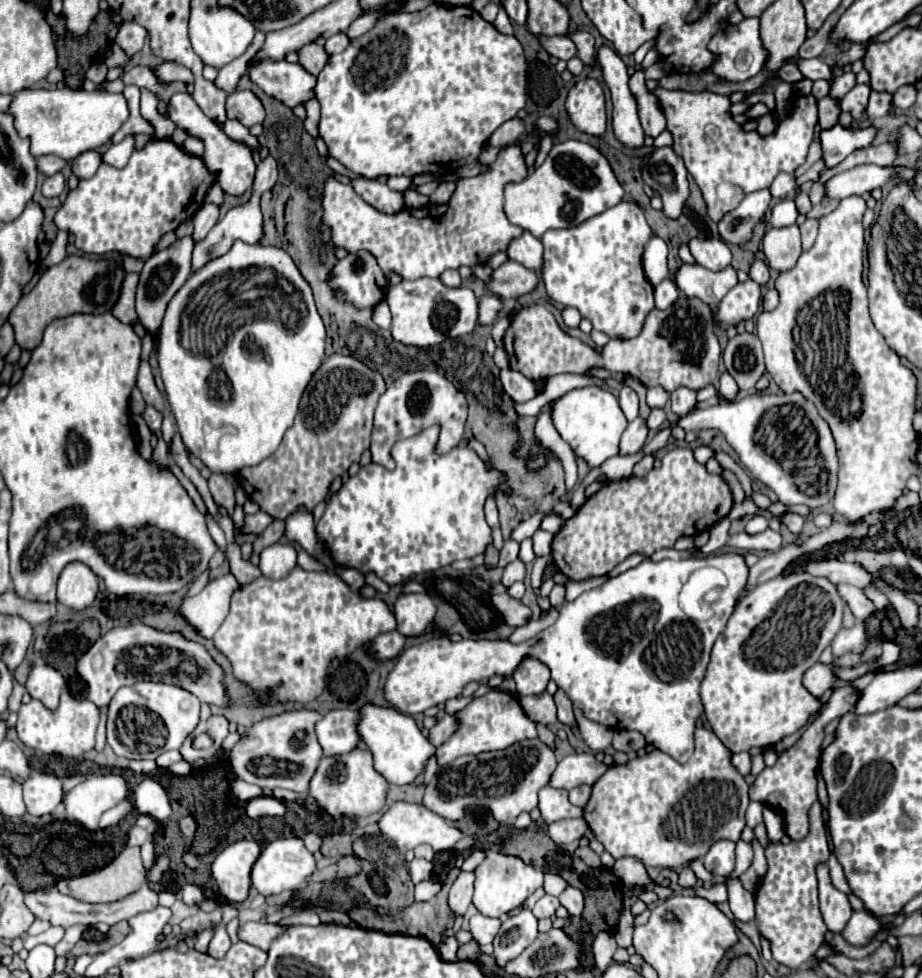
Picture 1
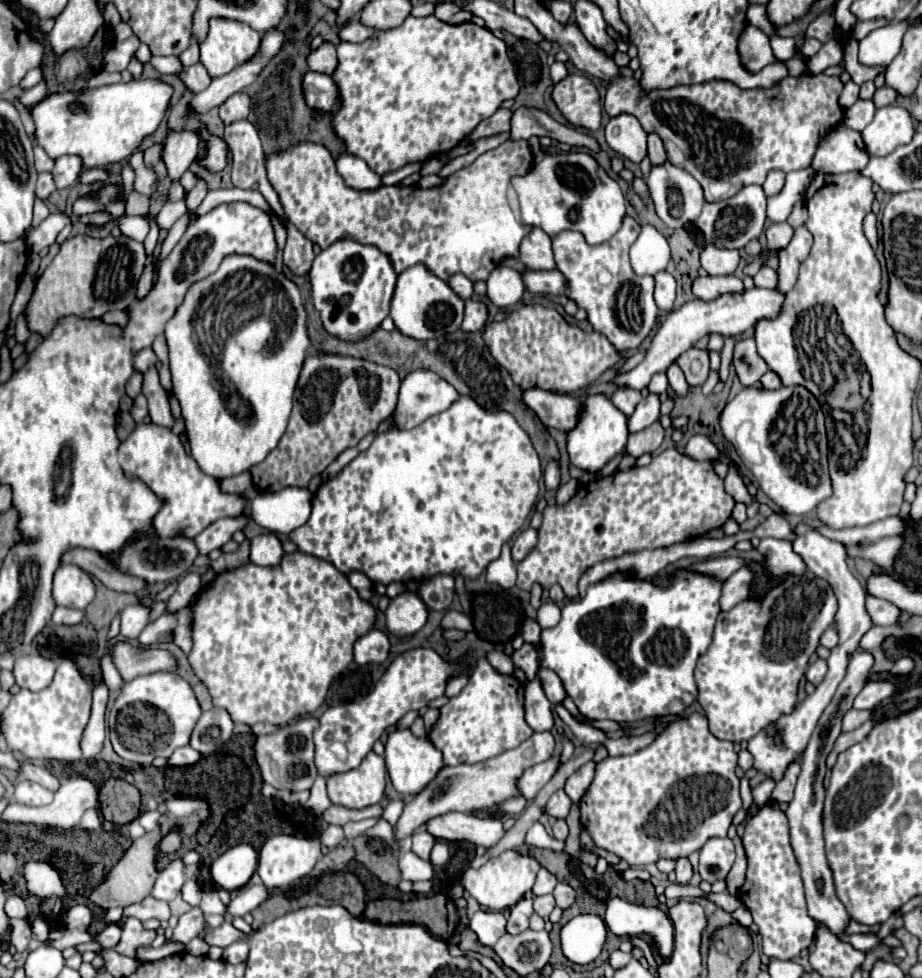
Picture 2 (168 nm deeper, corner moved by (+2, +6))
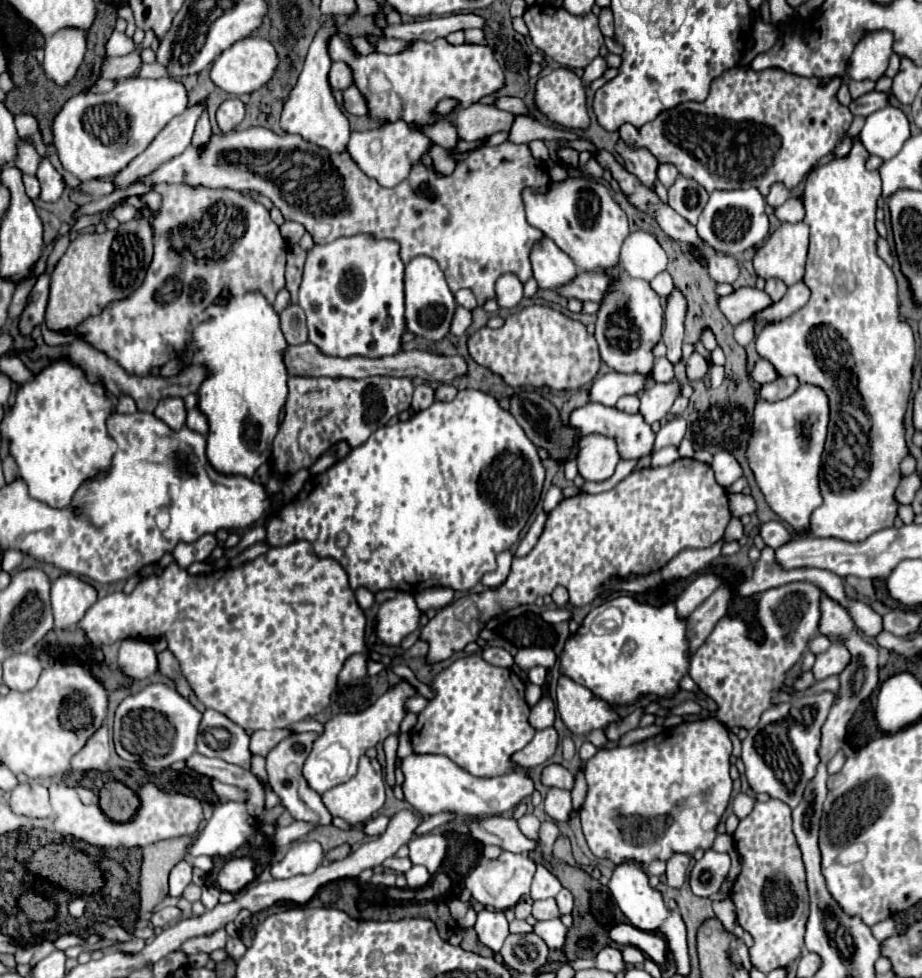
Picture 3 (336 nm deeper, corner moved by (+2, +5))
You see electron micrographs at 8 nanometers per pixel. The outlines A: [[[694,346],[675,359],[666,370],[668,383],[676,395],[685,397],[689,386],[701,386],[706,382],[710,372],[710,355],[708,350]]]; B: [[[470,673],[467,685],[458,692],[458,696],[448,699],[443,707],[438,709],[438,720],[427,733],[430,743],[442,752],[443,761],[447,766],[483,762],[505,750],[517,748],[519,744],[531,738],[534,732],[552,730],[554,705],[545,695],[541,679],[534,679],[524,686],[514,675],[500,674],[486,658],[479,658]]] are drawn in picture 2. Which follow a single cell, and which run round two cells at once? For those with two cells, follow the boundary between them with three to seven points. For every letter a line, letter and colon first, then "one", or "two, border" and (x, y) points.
A: two, border (677, 359), (676, 362), (689, 385)
B: two, border (525, 686), (523, 690), (523, 717), (534, 731)

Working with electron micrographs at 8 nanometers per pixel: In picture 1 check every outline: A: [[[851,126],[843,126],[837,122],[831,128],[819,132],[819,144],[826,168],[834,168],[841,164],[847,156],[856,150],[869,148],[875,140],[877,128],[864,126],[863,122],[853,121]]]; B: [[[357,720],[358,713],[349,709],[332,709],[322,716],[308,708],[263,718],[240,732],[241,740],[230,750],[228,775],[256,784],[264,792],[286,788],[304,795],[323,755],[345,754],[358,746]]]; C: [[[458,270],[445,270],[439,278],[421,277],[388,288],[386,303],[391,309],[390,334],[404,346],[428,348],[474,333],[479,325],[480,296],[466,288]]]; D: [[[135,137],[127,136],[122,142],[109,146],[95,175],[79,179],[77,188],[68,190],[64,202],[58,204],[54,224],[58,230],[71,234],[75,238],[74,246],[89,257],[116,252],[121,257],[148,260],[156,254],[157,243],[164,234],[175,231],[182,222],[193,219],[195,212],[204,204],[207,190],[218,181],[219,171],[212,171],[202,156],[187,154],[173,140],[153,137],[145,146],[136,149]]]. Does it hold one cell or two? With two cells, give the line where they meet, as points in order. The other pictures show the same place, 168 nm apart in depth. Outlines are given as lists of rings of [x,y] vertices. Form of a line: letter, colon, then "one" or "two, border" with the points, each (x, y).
A: one
B: two, border (322, 716), (315, 724), (315, 732), (318, 744), (324, 754)
C: two, border (438, 278), (449, 287), (458, 286), (463, 283)
D: two, border (135, 148), (126, 164), (120, 168), (110, 163), (102, 162)

